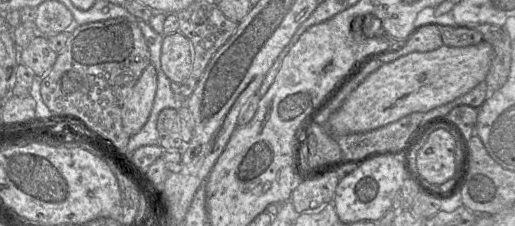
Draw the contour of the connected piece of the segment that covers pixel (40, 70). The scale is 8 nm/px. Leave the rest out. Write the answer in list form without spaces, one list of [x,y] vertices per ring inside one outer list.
[[[37,34],[27,47],[20,50],[19,62],[30,68],[37,78],[41,78],[53,67],[57,56],[47,37]]]

